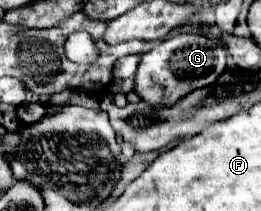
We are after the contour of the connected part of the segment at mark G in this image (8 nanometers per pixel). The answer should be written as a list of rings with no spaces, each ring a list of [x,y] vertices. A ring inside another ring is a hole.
[[[176,35],[144,53],[134,77],[134,91],[150,105],[170,107],[188,91],[212,85],[226,69],[226,49],[202,35]]]

